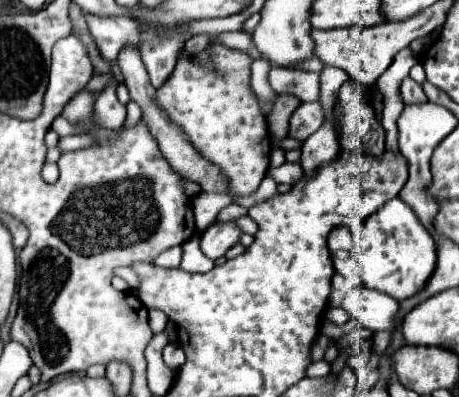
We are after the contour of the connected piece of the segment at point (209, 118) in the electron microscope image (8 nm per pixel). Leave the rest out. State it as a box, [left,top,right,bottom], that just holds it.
[157,45,271,195]

